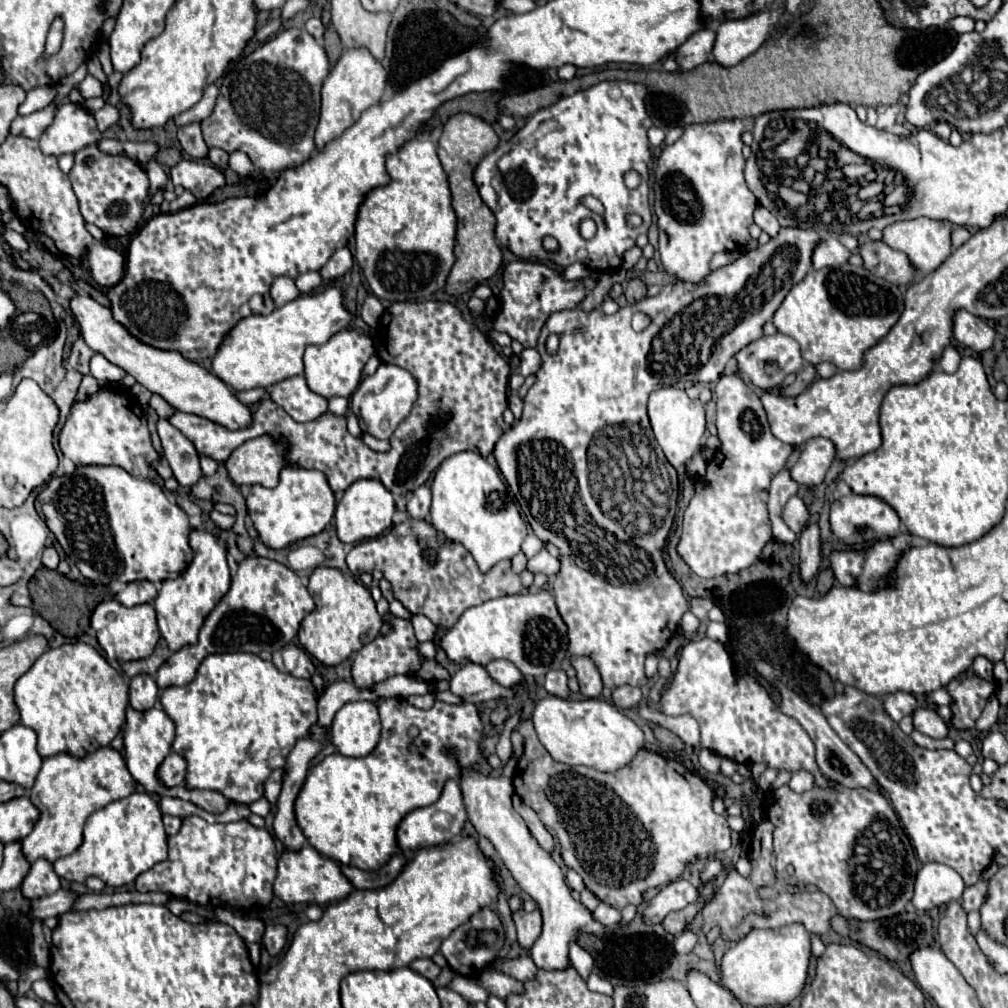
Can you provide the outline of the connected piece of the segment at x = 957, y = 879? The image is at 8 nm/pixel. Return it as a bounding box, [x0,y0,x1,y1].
[913,862,965,910]

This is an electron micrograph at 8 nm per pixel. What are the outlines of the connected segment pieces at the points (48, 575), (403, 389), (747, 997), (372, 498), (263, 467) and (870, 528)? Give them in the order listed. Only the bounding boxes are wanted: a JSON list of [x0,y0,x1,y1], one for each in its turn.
[[29,568,109,638],[351,362,417,440],[721,924,811,1006],[335,480,395,544],[225,436,285,488],[831,494,899,546]]

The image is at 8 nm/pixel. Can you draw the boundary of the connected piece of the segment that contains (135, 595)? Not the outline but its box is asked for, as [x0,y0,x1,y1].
[115,580,157,606]

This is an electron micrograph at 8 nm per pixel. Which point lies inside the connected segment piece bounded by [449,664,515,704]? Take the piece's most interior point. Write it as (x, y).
(472, 683)

